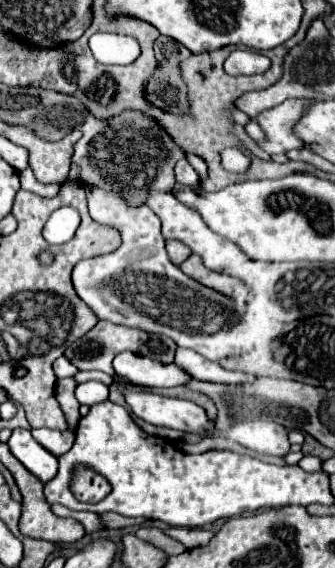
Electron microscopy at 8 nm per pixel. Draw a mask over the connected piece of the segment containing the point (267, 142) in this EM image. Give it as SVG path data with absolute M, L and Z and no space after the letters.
M288 99L278 107L272 107L268 111L262 111L256 121L264 131L264 141L260 141L260 149L264 149L268 155L276 153L286 153L290 149L304 147L300 145L300 139L292 133L292 125L296 119L300 119L302 109L310 101L300 101L300 99Z

